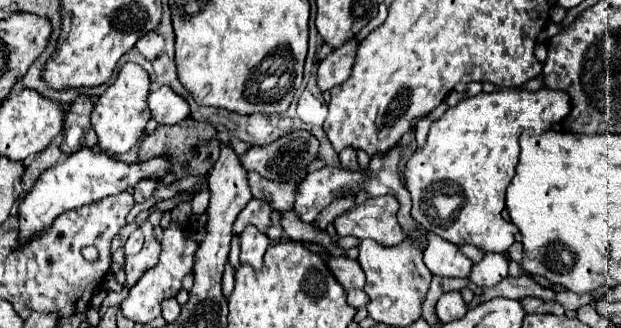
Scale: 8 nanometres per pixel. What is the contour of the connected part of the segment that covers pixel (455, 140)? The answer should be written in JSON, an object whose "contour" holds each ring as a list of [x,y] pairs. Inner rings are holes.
{"contour":[[[542,87],[538,91],[526,89],[498,89],[494,93],[478,93],[476,97],[462,99],[454,107],[450,107],[440,119],[430,125],[430,133],[426,139],[426,147],[420,155],[412,155],[406,163],[406,183],[412,195],[412,217],[426,229],[444,237],[450,243],[472,243],[486,253],[502,253],[514,243],[514,235],[518,229],[502,217],[506,187],[514,177],[514,169],[520,155],[520,133],[524,129],[550,129],[552,123],[564,121],[570,113],[570,99],[564,91],[552,91]]]}

